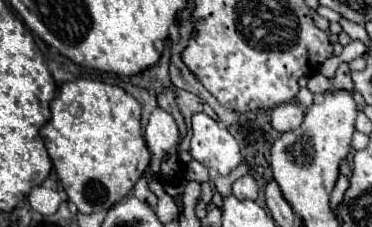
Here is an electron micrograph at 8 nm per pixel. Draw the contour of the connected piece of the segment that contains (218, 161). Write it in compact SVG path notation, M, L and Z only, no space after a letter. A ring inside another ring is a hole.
M203 113L193 115L191 155L203 167L217 171L219 175L229 175L237 165L243 163L235 137L227 129L219 127L215 119Z

